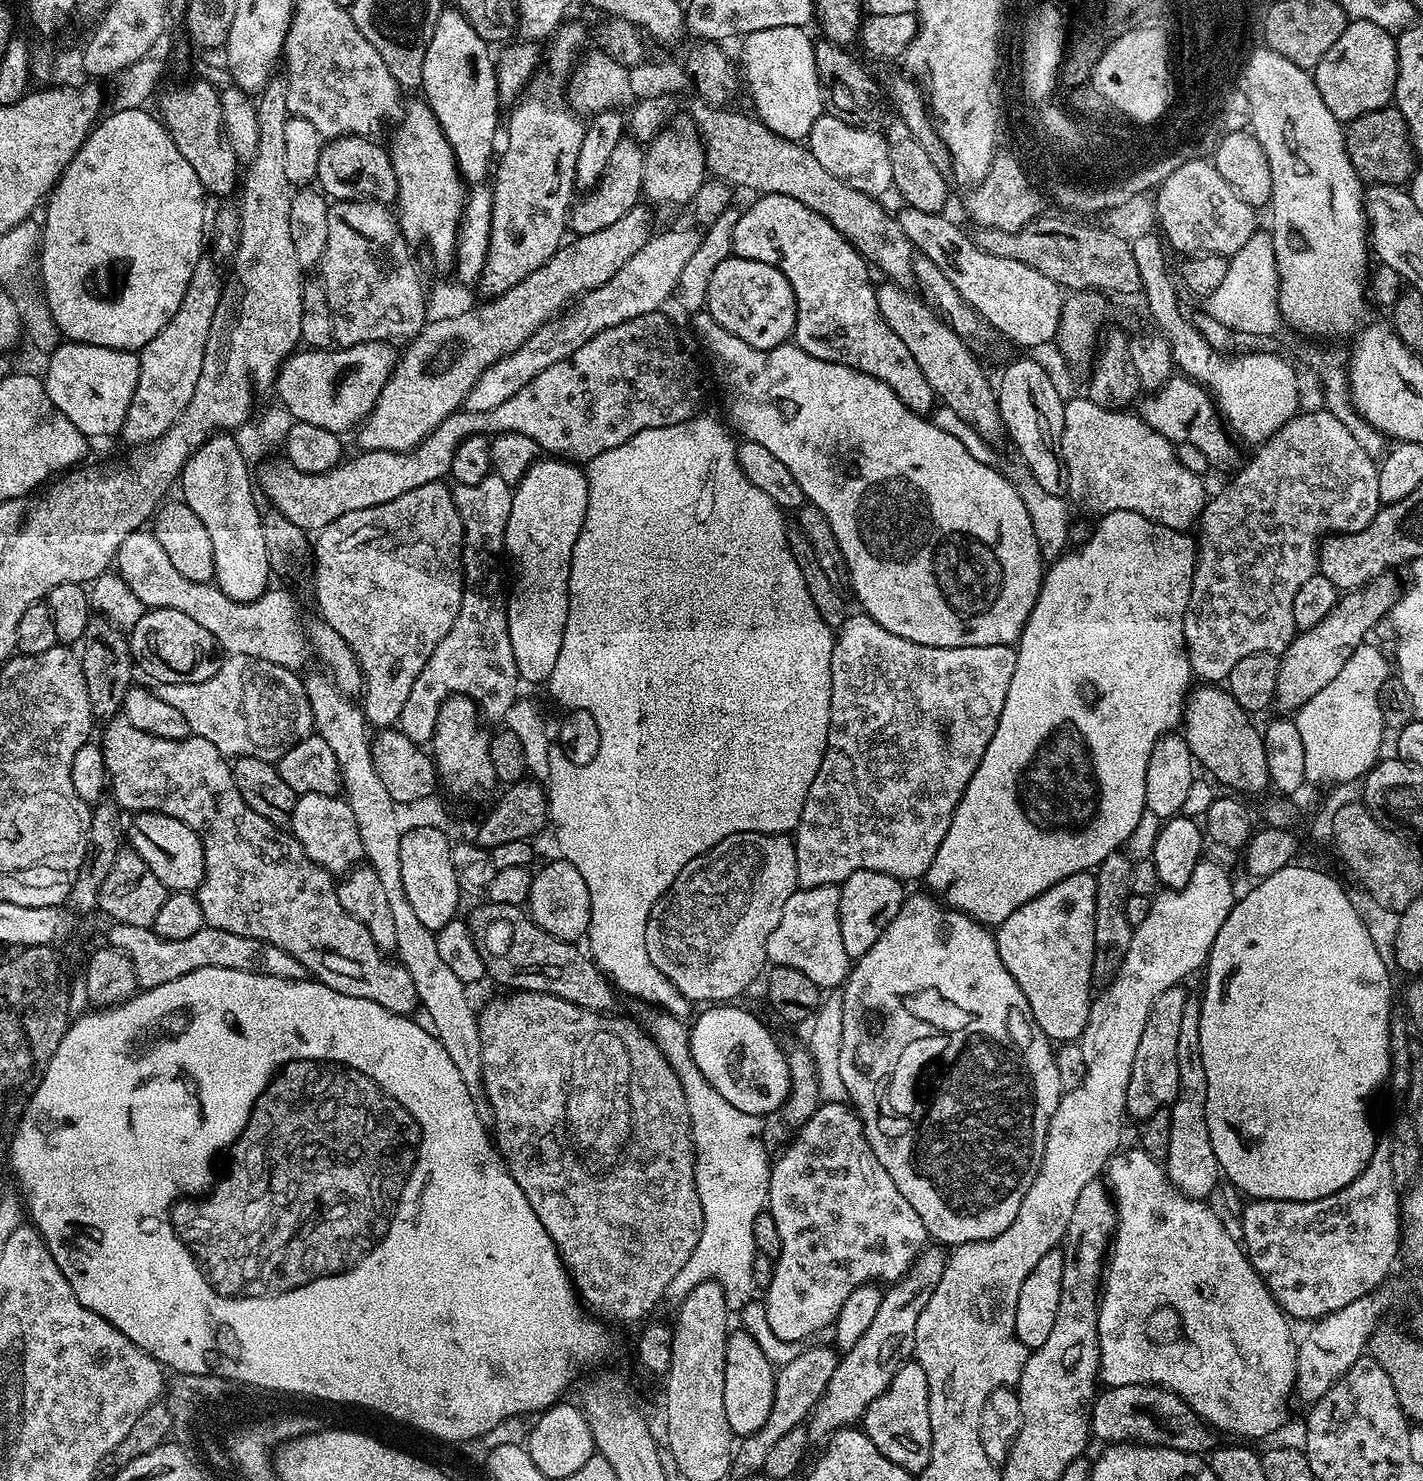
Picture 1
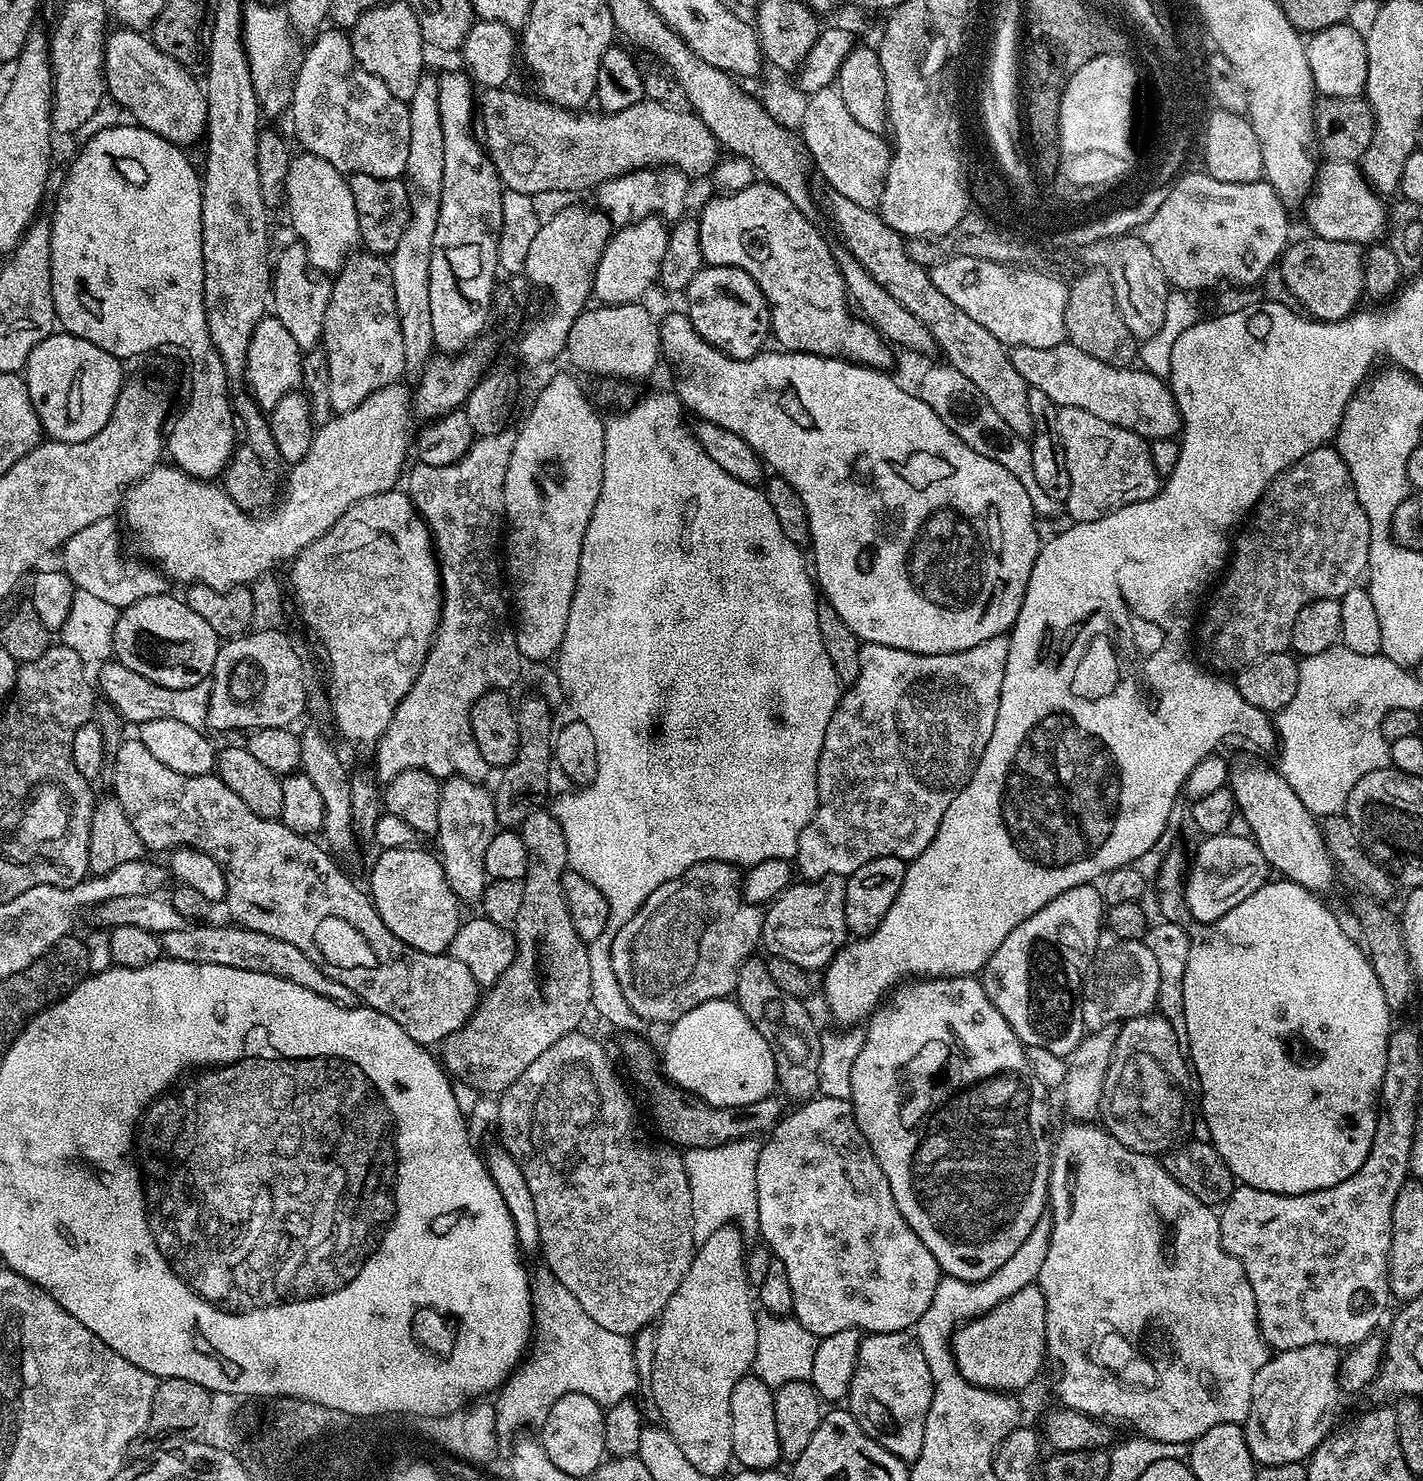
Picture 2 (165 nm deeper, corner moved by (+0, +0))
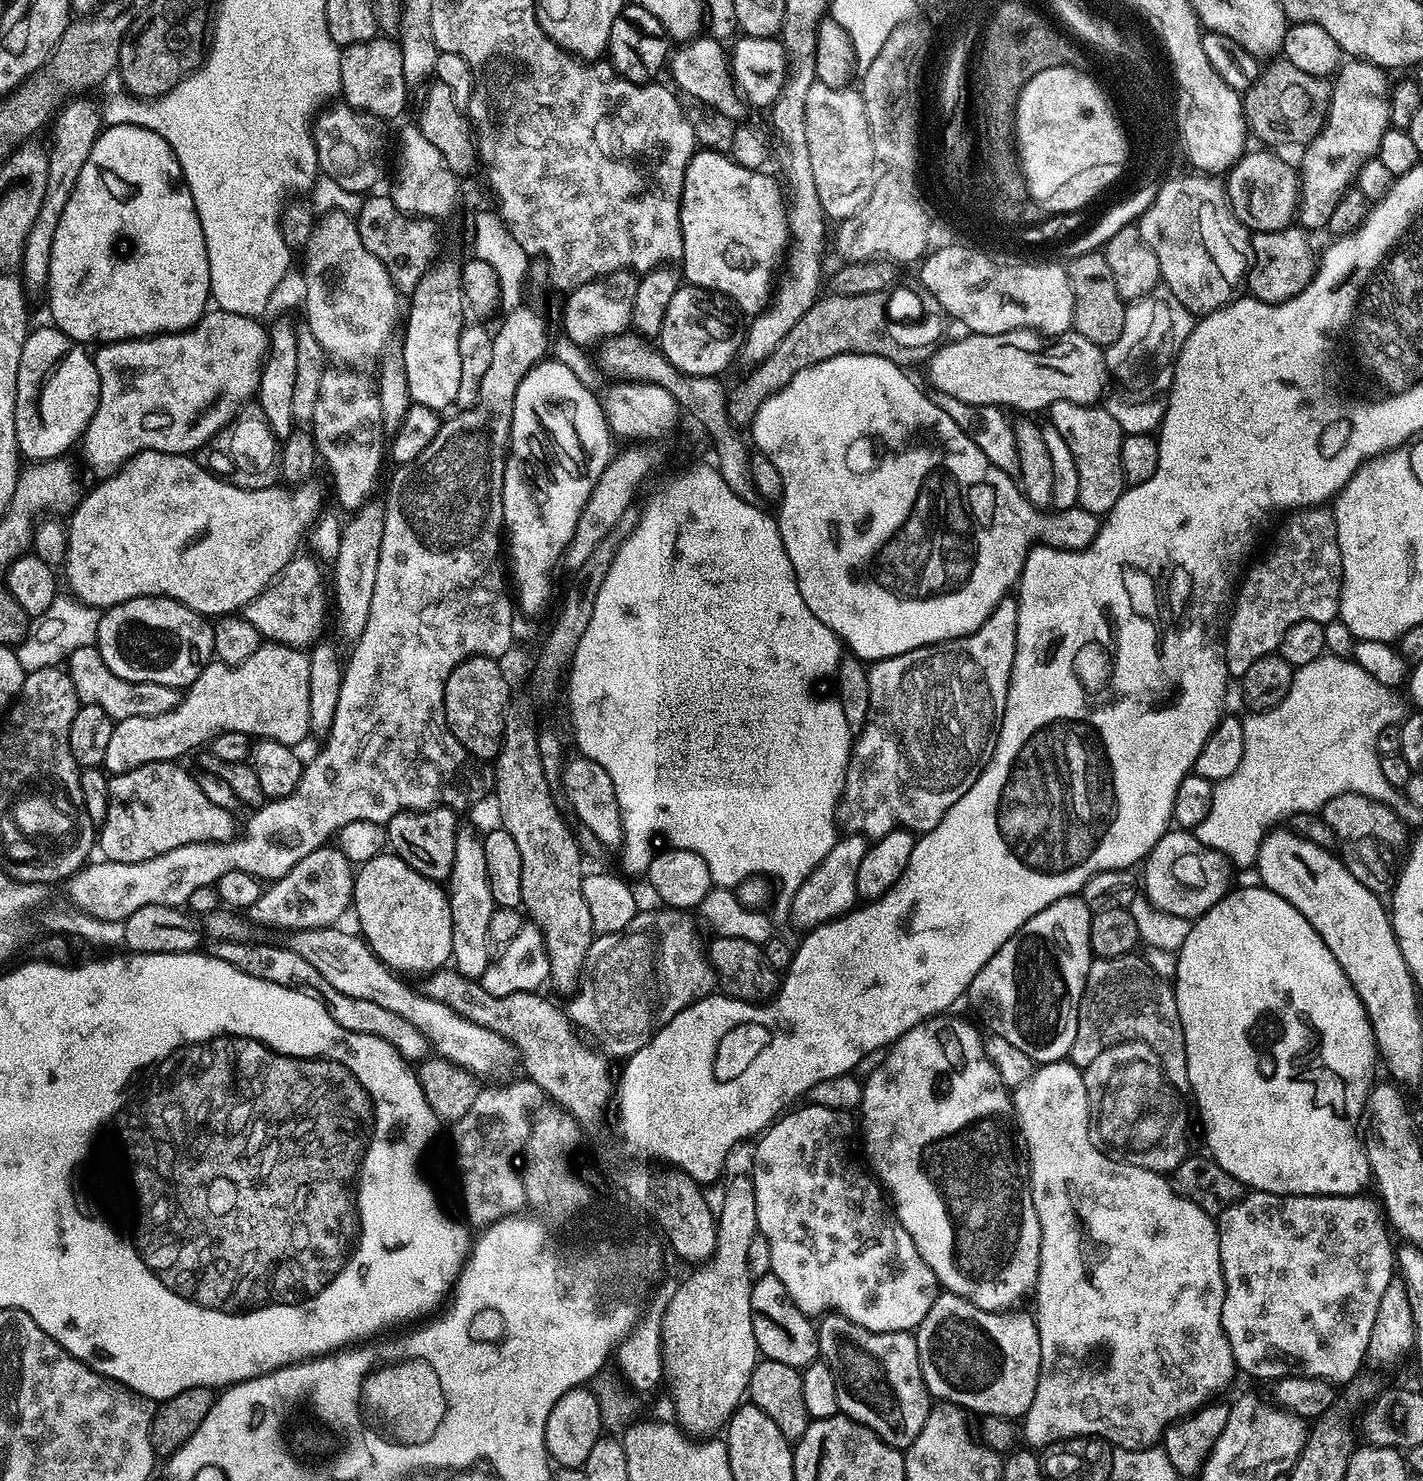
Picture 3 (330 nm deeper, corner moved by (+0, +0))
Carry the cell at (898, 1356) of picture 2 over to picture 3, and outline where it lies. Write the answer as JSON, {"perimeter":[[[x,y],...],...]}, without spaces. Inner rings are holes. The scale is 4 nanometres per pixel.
{"perimeter":[[[828,1314],[819,1321],[820,1356],[834,1374],[838,1406],[843,1415],[865,1424],[891,1448],[907,1450],[928,1417],[930,1397],[918,1362],[912,1332],[866,1330],[845,1316]]]}

